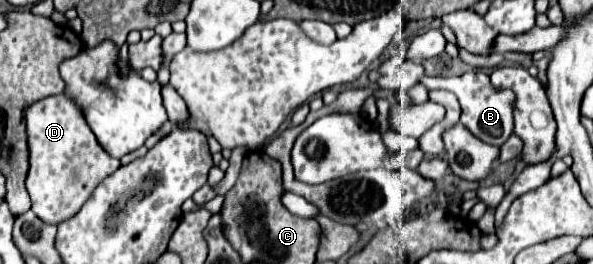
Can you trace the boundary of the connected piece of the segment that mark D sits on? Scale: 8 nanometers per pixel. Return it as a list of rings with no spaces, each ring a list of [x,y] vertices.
[[[65,94],[47,96],[31,104],[25,112],[25,120],[27,120],[27,134],[29,134],[29,162],[31,162],[27,174],[27,190],[33,202],[31,210],[37,214],[41,222],[57,226],[59,222],[73,218],[83,208],[87,198],[91,198],[95,186],[99,186],[103,178],[113,174],[121,166],[121,162],[117,158],[111,158],[103,150],[103,146],[99,146],[99,140],[95,138],[93,130],[87,126],[87,120],[83,118],[83,108],[77,102],[71,102],[71,98],[67,98]]]

